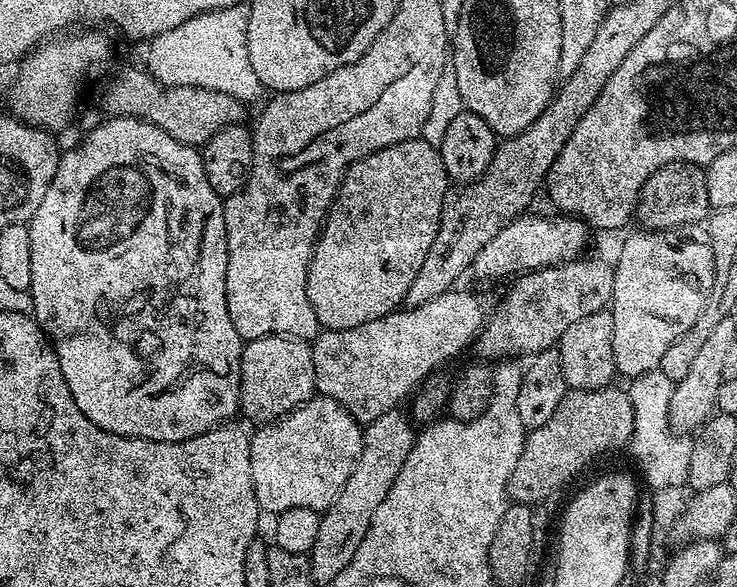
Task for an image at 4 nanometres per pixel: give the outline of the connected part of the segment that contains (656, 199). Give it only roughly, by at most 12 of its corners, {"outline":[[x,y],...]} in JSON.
{"outline":[[667,163],[645,182],[636,218],[669,231],[705,221],[706,170]]}

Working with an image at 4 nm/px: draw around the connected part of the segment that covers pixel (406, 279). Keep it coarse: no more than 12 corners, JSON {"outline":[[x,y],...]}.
{"outline":[[423,138],[348,165],[306,278],[321,329],[404,304],[450,195]]}

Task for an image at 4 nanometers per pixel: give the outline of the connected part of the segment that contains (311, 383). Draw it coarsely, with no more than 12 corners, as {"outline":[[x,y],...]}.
{"outline":[[307,340],[245,343],[240,406],[256,422],[317,395]]}

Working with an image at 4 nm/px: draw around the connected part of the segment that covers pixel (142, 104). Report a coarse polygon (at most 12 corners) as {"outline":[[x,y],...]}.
{"outline":[[147,67],[120,68],[105,113],[136,116],[203,146],[241,123],[246,104],[222,90],[165,87]]}

